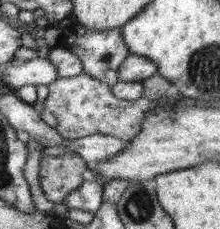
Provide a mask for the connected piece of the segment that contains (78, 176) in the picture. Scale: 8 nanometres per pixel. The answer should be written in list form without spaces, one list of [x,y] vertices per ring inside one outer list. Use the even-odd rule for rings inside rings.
[[[72,152],[60,157],[42,154],[39,181],[46,198],[64,204],[70,193],[83,184],[82,172],[87,167],[88,163]]]

